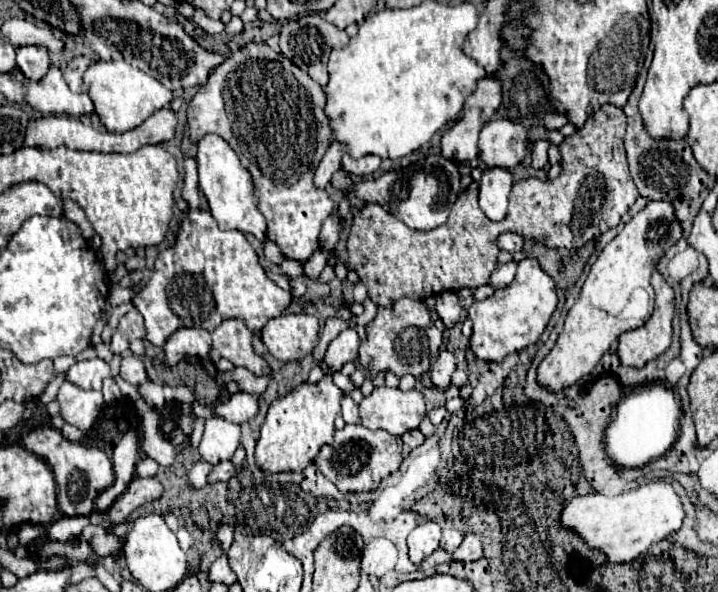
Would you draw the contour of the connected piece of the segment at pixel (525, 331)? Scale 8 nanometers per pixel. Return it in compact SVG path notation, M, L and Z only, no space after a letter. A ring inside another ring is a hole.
M535 258L521 260L517 266L517 276L509 286L495 290L493 296L485 300L473 302L473 306L469 308L469 318L473 322L471 350L481 360L501 362L507 354L523 350L525 346L537 342L555 306L557 306L557 292L553 280L541 270Z

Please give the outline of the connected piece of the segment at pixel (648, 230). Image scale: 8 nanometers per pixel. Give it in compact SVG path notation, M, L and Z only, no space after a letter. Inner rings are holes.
M649 202L639 214L635 214L625 228L605 246L597 262L591 266L589 276L581 288L579 302L569 310L563 330L537 368L537 380L541 386L557 392L575 384L587 376L611 344L629 330L643 326L653 312L653 286L651 274L657 268L659 258L683 236L683 228L675 218L671 202Z

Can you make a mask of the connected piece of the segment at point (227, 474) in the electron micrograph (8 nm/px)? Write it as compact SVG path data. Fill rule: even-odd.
M219 462L213 466L211 474L207 476L207 482L209 484L215 484L215 482L223 482L223 480L229 480L235 476L235 468L231 462Z

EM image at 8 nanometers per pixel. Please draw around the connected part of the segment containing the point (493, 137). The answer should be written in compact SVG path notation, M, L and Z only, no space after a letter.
M511 120L487 122L479 134L479 158L489 168L513 168L527 154L527 130Z

